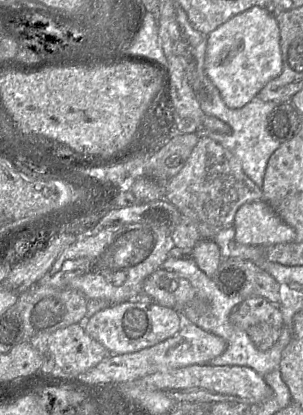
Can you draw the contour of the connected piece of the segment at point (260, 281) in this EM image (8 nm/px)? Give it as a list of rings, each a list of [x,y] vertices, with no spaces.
[[[201,239],[193,249],[174,245],[169,251],[169,257],[192,258],[203,274],[210,276],[219,289],[231,296],[259,296],[274,304],[280,300],[279,283],[273,276],[253,261],[241,258],[224,258],[220,246],[211,239]]]

